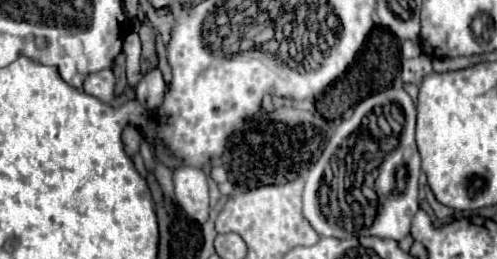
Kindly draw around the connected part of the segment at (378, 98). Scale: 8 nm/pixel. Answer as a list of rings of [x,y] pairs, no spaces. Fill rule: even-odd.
[[[390,87],[382,93],[376,93],[368,99],[364,99],[354,109],[354,115],[336,127],[322,157],[316,161],[314,169],[310,171],[310,175],[306,179],[304,217],[310,221],[310,225],[314,227],[314,231],[318,235],[332,237],[332,221],[324,221],[324,217],[320,217],[320,197],[316,197],[316,193],[320,193],[320,177],[324,177],[324,169],[328,167],[332,153],[336,153],[336,149],[340,149],[340,145],[344,145],[344,141],[348,141],[348,137],[362,127],[362,121],[366,117],[370,117],[372,129],[374,127],[378,129],[374,135],[374,141],[378,143],[378,153],[384,159],[378,165],[378,177],[372,183],[372,189],[376,189],[376,201],[380,201],[380,209],[376,209],[376,217],[372,217],[372,225],[368,225],[368,229],[364,229],[364,233],[372,233],[372,237],[380,237],[380,239],[400,241],[408,235],[410,221],[418,211],[418,177],[420,177],[420,155],[416,149],[416,141],[414,141],[416,109],[414,109],[410,95],[402,87],[400,87],[400,91],[398,91],[398,87]]]

